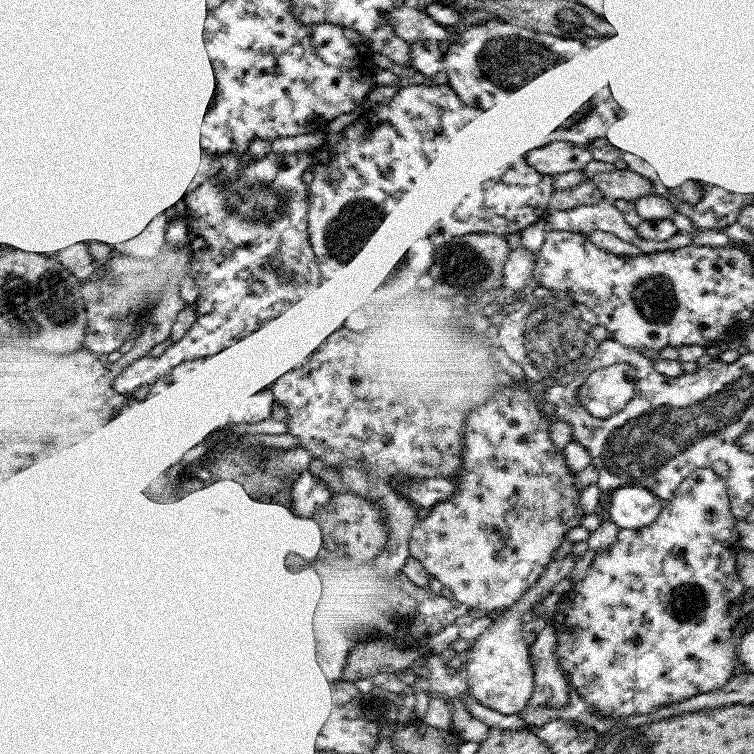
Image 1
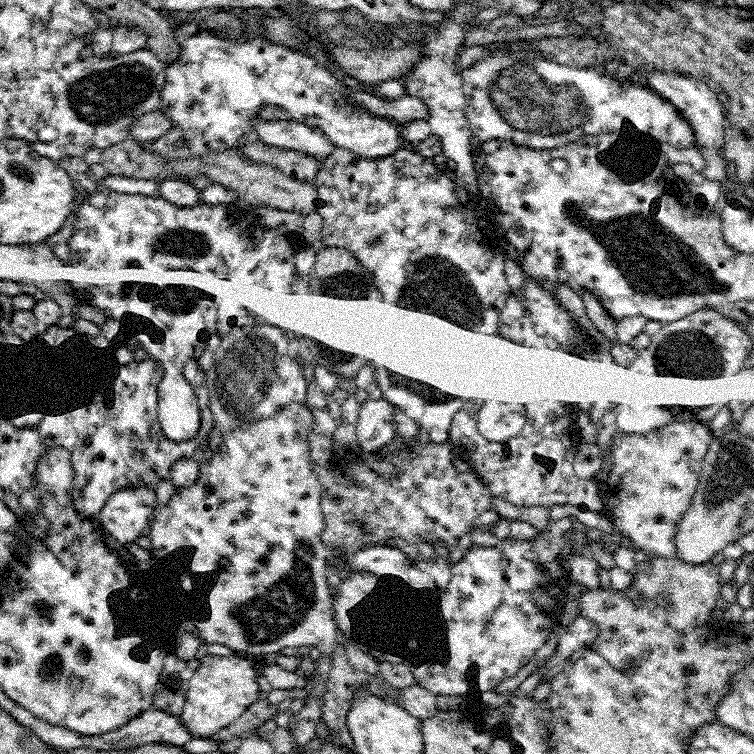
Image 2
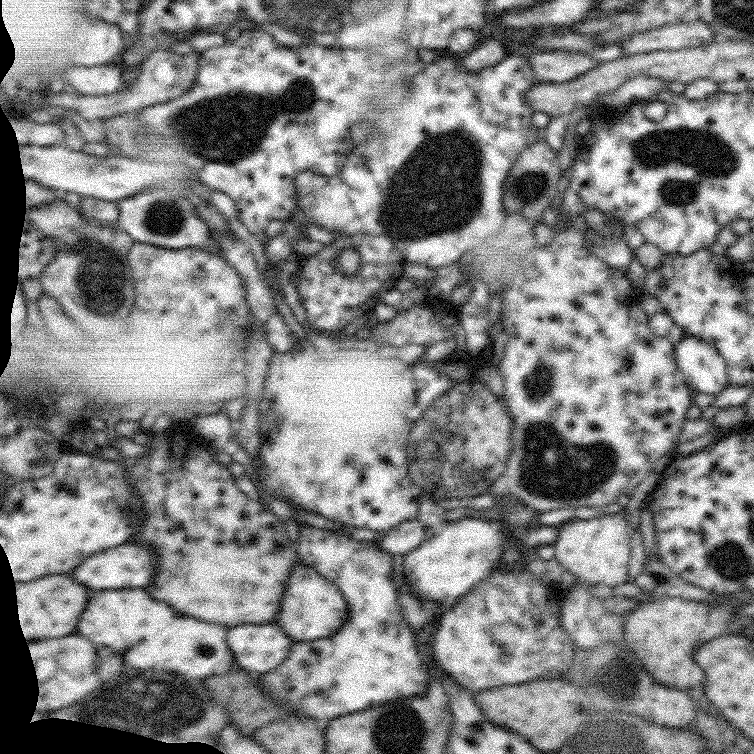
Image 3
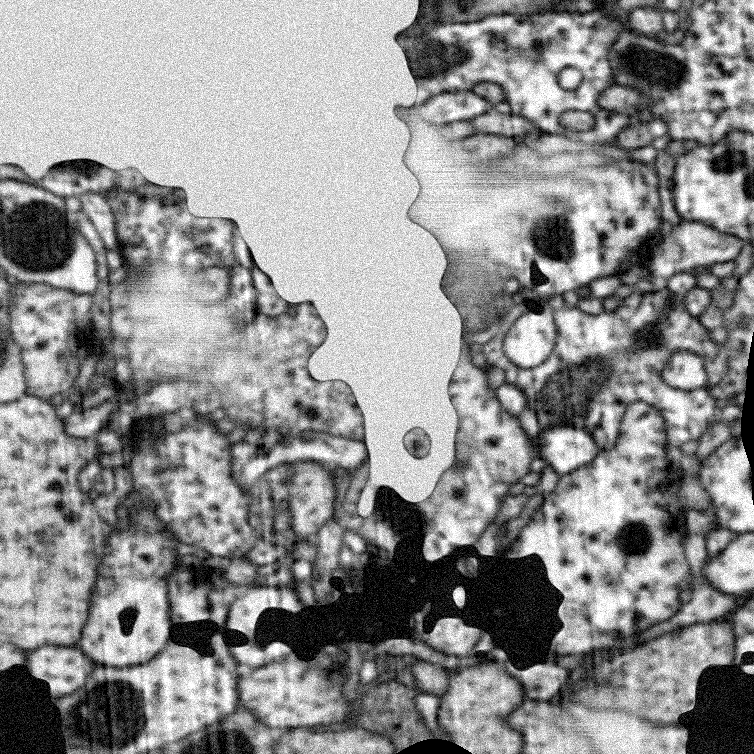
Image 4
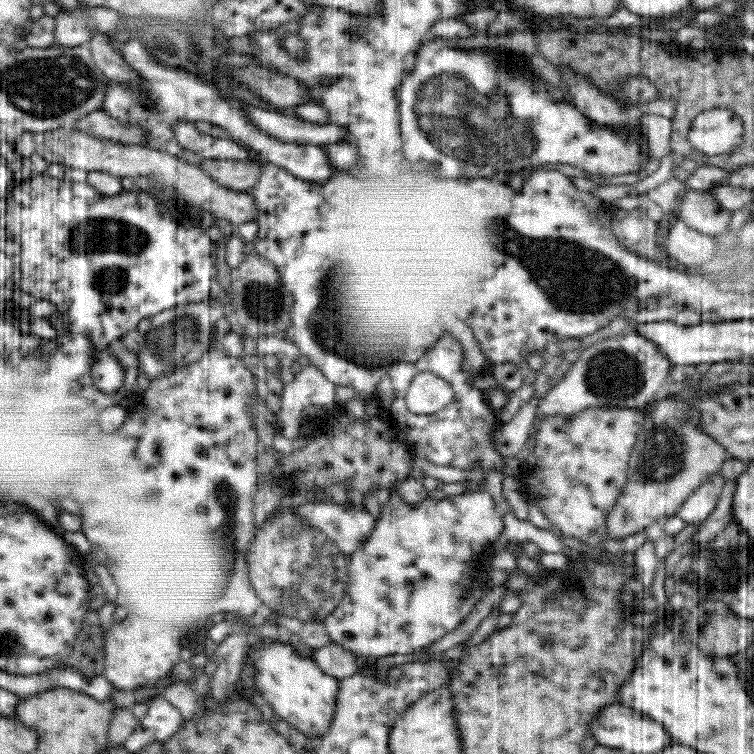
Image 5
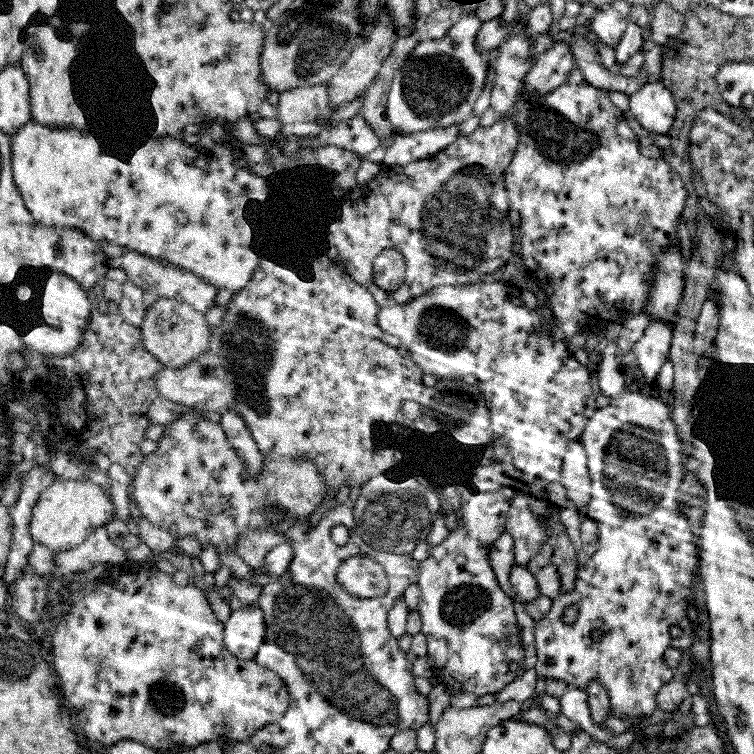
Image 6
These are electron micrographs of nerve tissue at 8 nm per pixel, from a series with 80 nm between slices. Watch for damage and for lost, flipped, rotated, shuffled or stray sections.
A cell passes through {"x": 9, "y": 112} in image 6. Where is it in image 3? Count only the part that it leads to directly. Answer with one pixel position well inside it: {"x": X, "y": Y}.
{"x": 258, "y": 649}

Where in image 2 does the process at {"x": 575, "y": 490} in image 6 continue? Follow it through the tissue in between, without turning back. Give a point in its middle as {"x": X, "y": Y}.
{"x": 290, "y": 134}

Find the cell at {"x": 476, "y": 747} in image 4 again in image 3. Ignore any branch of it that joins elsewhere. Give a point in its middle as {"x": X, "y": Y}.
{"x": 664, "y": 635}

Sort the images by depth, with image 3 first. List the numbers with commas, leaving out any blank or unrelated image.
3, 5, 2, 4, 1, 6

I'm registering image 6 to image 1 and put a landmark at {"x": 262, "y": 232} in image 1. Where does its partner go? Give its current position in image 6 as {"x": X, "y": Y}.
{"x": 424, "y": 239}

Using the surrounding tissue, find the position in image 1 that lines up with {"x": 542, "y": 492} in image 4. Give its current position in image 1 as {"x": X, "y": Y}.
{"x": 600, "y": 549}

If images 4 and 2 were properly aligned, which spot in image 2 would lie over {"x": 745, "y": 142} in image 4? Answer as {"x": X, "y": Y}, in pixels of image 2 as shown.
{"x": 6, "y": 148}

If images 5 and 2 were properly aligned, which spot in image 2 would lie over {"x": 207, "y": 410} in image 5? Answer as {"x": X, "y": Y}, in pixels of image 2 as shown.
{"x": 277, "y": 462}

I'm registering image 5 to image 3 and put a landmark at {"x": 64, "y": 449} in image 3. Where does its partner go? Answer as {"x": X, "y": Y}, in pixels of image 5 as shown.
{"x": 683, "y": 619}

